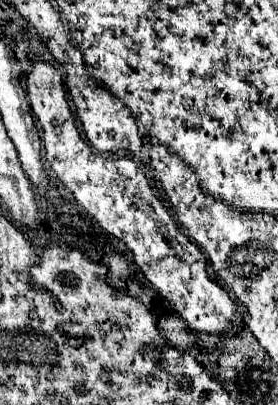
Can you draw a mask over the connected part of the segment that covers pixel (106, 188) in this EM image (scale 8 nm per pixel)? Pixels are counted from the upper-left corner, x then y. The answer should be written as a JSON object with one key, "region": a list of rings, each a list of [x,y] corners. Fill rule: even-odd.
{"region":[[[31,56],[31,60],[33,71],[27,78],[29,107],[43,128],[47,162],[55,174],[103,230],[127,244],[145,278],[157,288],[159,294],[163,294],[167,304],[189,324],[189,328],[209,334],[225,330],[235,314],[235,304],[229,300],[227,292],[207,276],[205,256],[181,232],[167,208],[155,198],[147,178],[129,154],[97,154],[81,138],[75,116],[69,110],[57,66],[43,62],[39,56]]]}

